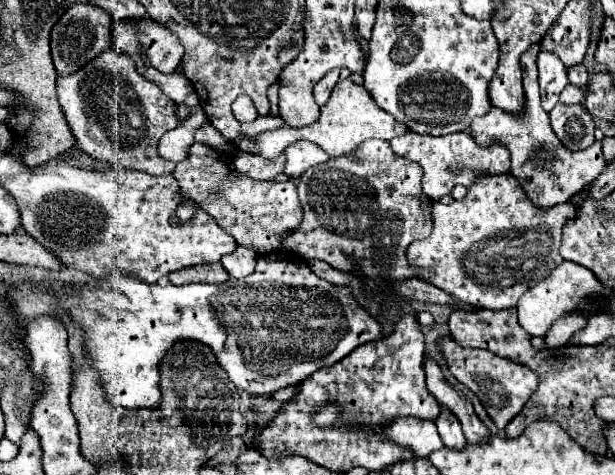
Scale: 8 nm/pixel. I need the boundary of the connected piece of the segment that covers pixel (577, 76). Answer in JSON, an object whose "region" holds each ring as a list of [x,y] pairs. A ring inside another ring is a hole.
{"region":[[[584,64],[570,66],[568,68],[568,78],[570,78],[570,84],[574,84],[574,86],[588,84],[588,70],[586,70],[586,66]]]}

